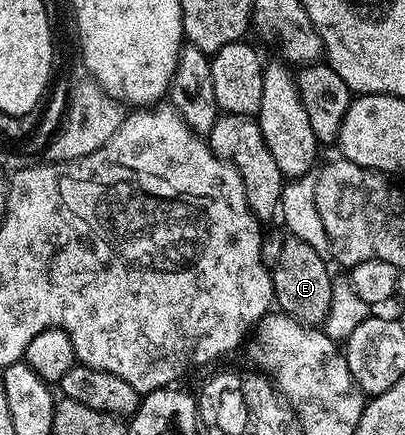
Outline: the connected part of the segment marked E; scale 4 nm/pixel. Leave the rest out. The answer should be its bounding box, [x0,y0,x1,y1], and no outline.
[272,235,333,325]

